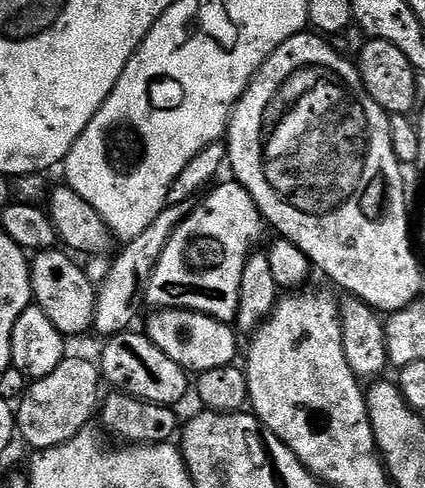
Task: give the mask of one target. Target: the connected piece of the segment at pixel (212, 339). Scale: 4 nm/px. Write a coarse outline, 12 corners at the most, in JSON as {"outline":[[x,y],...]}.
{"outline":[[150,313],[145,335],[188,373],[235,364],[228,321]]}

